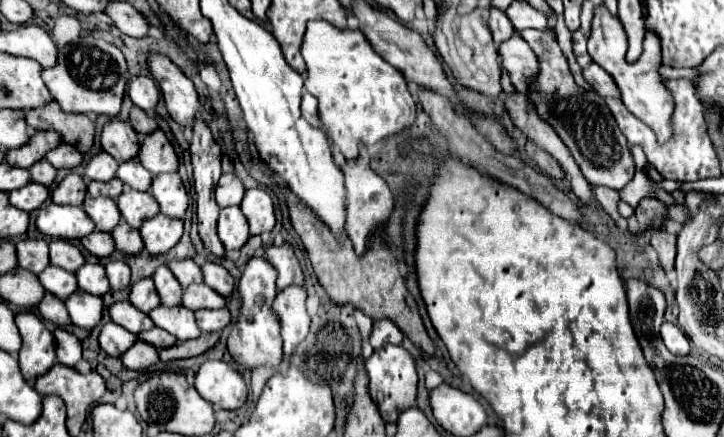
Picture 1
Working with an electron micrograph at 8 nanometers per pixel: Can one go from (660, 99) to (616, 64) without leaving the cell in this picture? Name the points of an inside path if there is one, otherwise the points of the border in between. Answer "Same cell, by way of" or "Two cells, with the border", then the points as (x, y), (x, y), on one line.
Same cell, by way of (634, 87)

